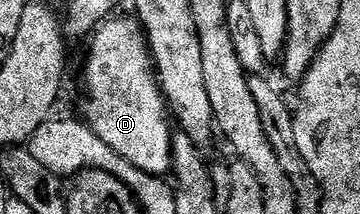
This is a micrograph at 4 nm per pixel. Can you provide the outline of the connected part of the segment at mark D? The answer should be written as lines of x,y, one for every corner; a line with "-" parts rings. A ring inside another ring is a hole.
133,16
110,17
98,25
90,42
85,66
84,121
133,166
145,173
166,175
172,169
173,128
140,21

